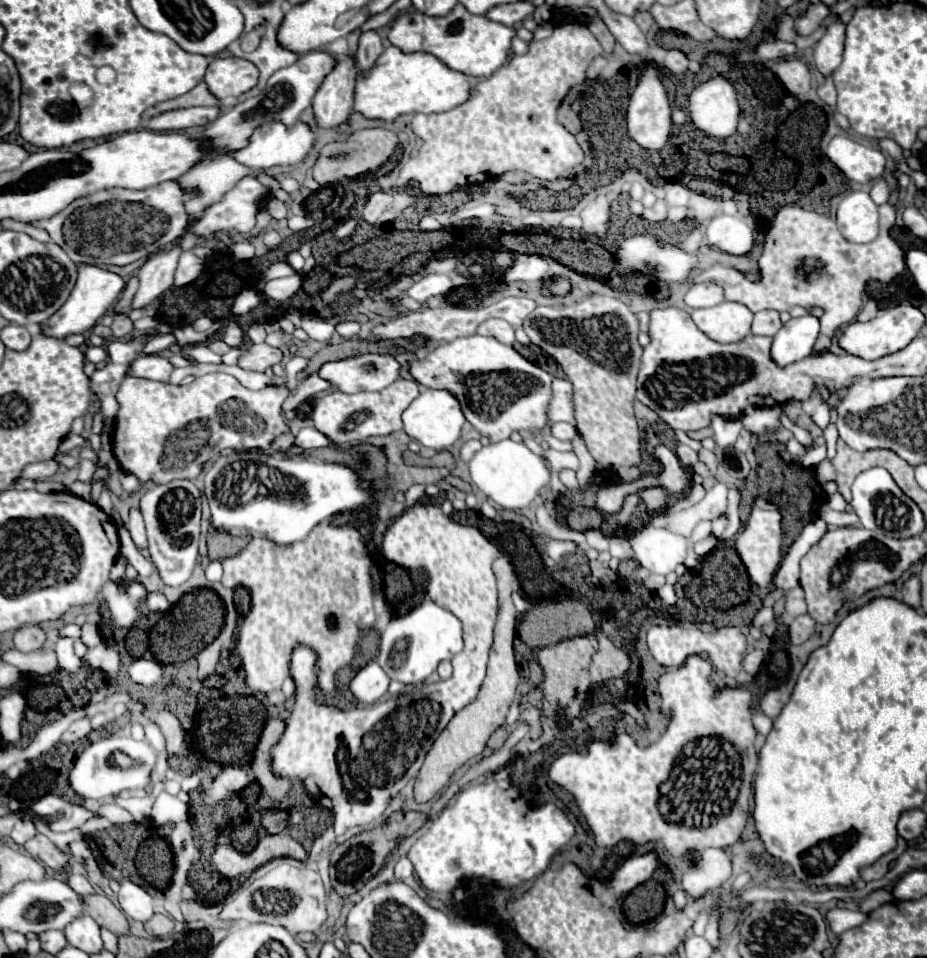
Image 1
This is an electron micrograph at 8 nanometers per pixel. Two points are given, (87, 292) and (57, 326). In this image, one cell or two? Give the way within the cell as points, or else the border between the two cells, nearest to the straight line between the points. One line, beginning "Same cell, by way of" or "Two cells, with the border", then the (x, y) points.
Same cell, by way of (75, 308)

